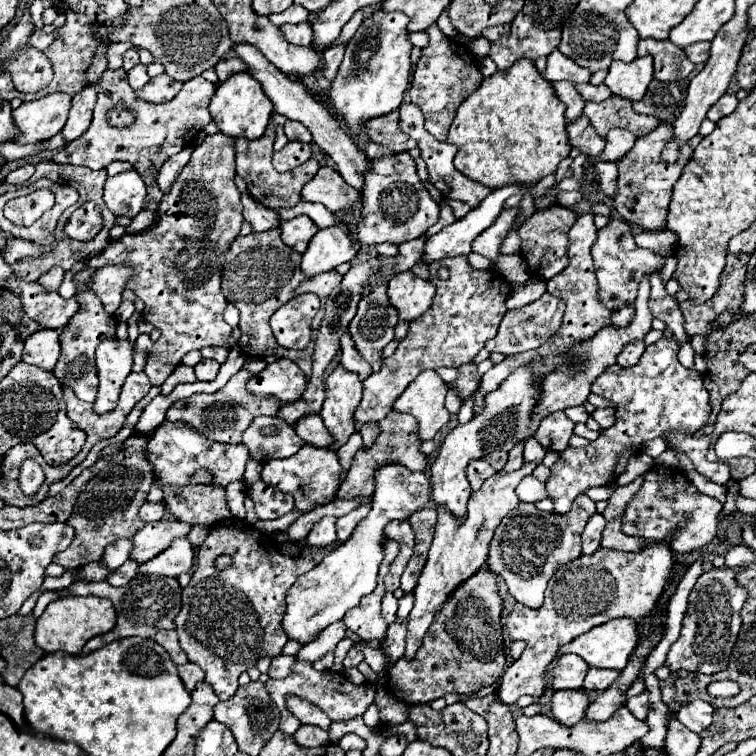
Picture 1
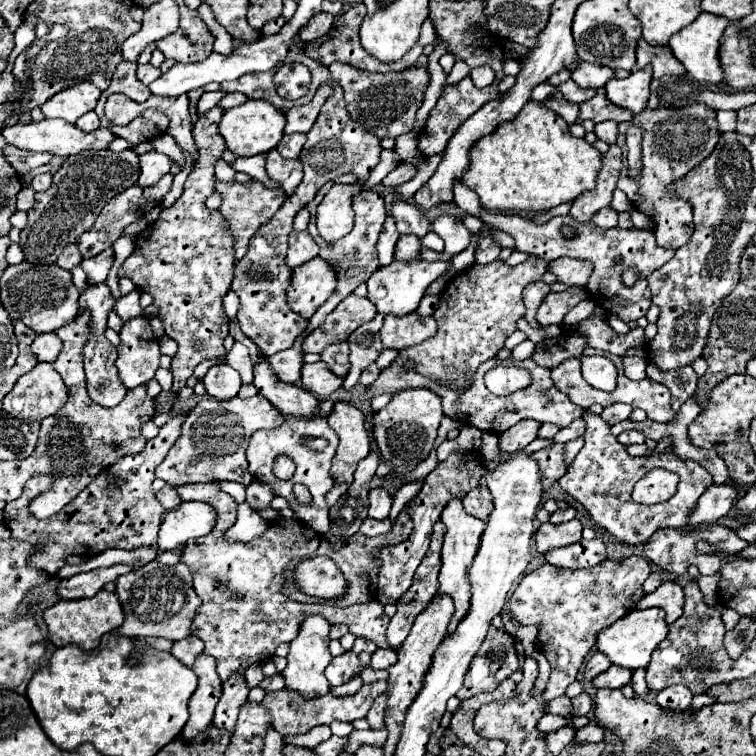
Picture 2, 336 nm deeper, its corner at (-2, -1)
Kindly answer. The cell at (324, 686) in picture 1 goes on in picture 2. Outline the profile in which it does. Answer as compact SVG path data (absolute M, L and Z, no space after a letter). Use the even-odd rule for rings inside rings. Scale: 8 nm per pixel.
M374 681L368 685L362 685L362 689L356 695L350 697L336 697L332 691L328 691L322 697L314 697L314 699L304 699L304 697L294 697L290 689L280 689L280 691L272 691L266 693L264 697L264 707L268 709L270 717L272 717L272 727L282 735L282 737L296 737L306 733L308 729L312 729L314 725L330 725L332 721L356 721L366 717L368 709L372 707L372 701L386 691L386 681Z

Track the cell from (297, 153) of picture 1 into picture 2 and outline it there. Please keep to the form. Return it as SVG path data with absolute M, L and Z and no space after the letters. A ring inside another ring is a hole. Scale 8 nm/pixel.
M304 133L284 135L276 149L278 149L278 153L280 153L284 159L298 159L304 143L306 143L306 135L304 135Z

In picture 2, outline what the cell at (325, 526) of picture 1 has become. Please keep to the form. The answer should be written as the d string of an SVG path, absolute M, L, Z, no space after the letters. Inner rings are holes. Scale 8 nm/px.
M336 401L334 407L332 407L332 413L328 415L328 425L338 433L340 437L340 445L338 445L338 451L334 455L334 461L332 461L332 469L330 469L330 475L334 479L334 487L328 491L326 495L326 503L328 507L332 507L346 491L348 491L348 485L352 483L352 475L356 471L356 465L360 459L364 459L370 451L370 439L368 439L368 433L364 429L364 413L348 403L348 401Z

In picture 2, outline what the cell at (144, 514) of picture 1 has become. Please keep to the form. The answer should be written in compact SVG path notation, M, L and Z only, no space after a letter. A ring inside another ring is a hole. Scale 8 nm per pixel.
M168 485L162 491L156 493L156 499L162 503L162 507L166 511L172 511L172 509L176 509L182 503L180 497L178 497L178 493L176 493L176 487L168 487Z

